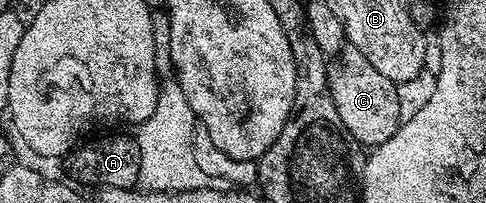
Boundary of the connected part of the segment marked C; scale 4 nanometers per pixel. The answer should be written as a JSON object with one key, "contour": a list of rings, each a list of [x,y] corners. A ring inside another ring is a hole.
{"contour":[[[346,52],[340,61],[341,66],[337,70],[334,68],[329,74],[329,90],[335,99],[339,119],[343,119],[347,131],[355,135],[362,147],[376,147],[387,143],[387,139],[397,133],[403,120],[401,97],[397,94],[398,82],[387,79],[387,75],[379,75],[379,71],[371,67],[362,53]]]}

